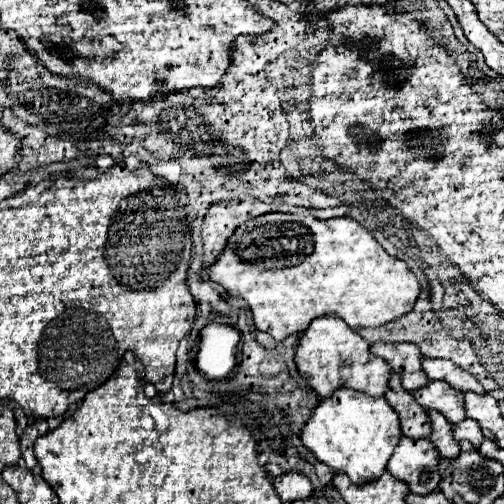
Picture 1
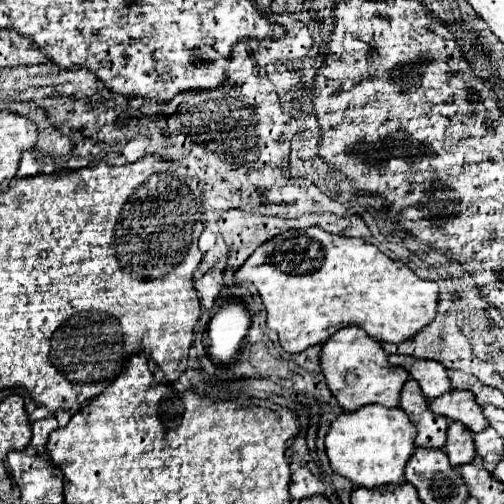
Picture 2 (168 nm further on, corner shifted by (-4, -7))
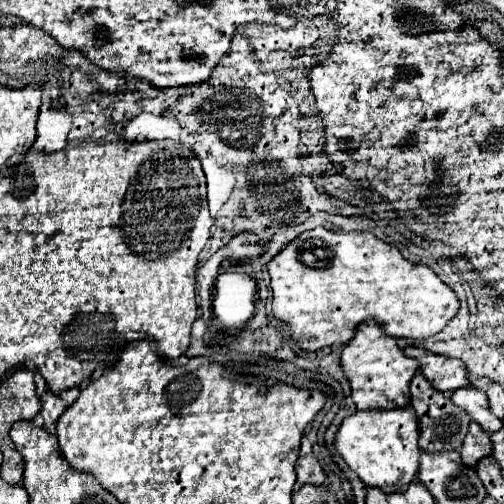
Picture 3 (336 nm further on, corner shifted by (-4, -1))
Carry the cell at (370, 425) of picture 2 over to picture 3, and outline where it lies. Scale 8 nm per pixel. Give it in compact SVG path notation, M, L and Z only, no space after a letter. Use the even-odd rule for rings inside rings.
M412 407L384 411L356 411L346 417L336 433L336 449L352 471L366 483L384 493L396 493L410 485L420 469L418 421Z

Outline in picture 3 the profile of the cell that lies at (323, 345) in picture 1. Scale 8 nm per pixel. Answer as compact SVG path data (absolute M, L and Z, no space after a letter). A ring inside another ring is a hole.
M366 319L358 327L356 337L342 351L342 371L350 381L352 399L362 411L406 407L410 403L410 381L418 369L420 363L406 357L398 347L398 341L382 333L380 325L374 319Z

